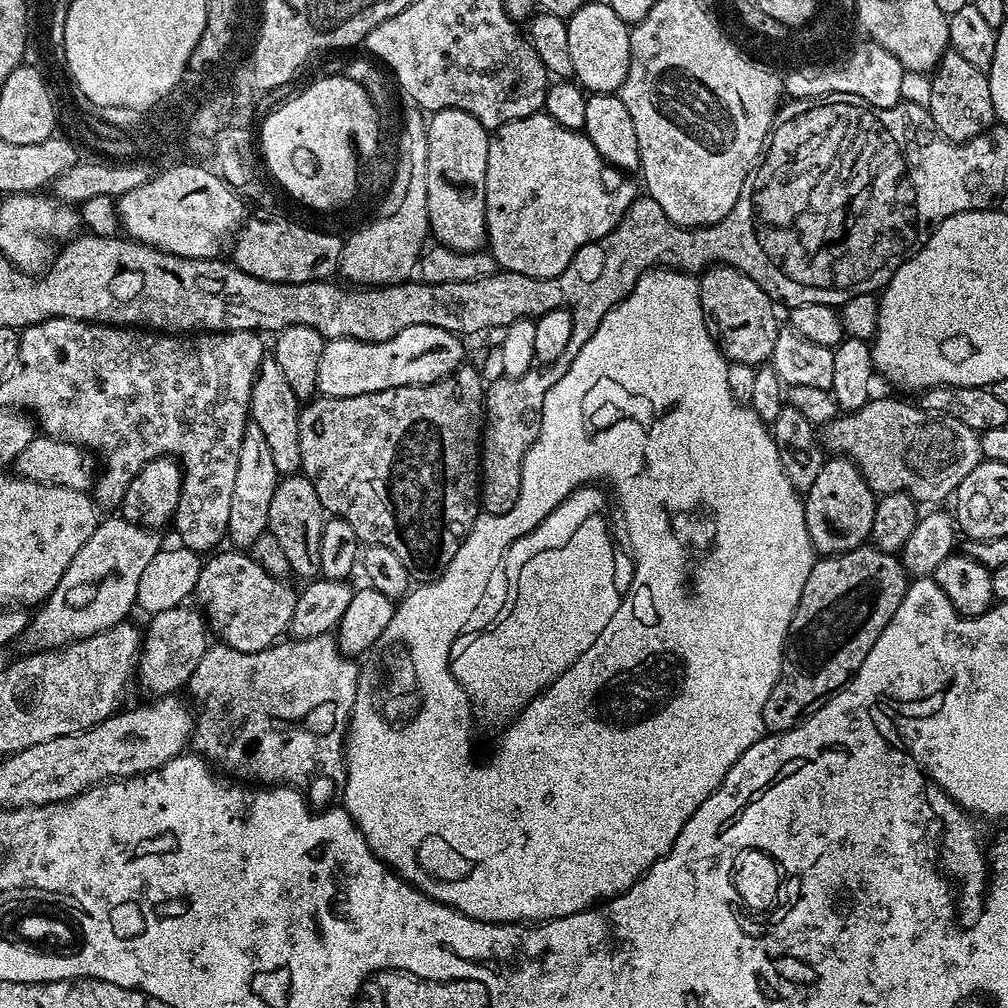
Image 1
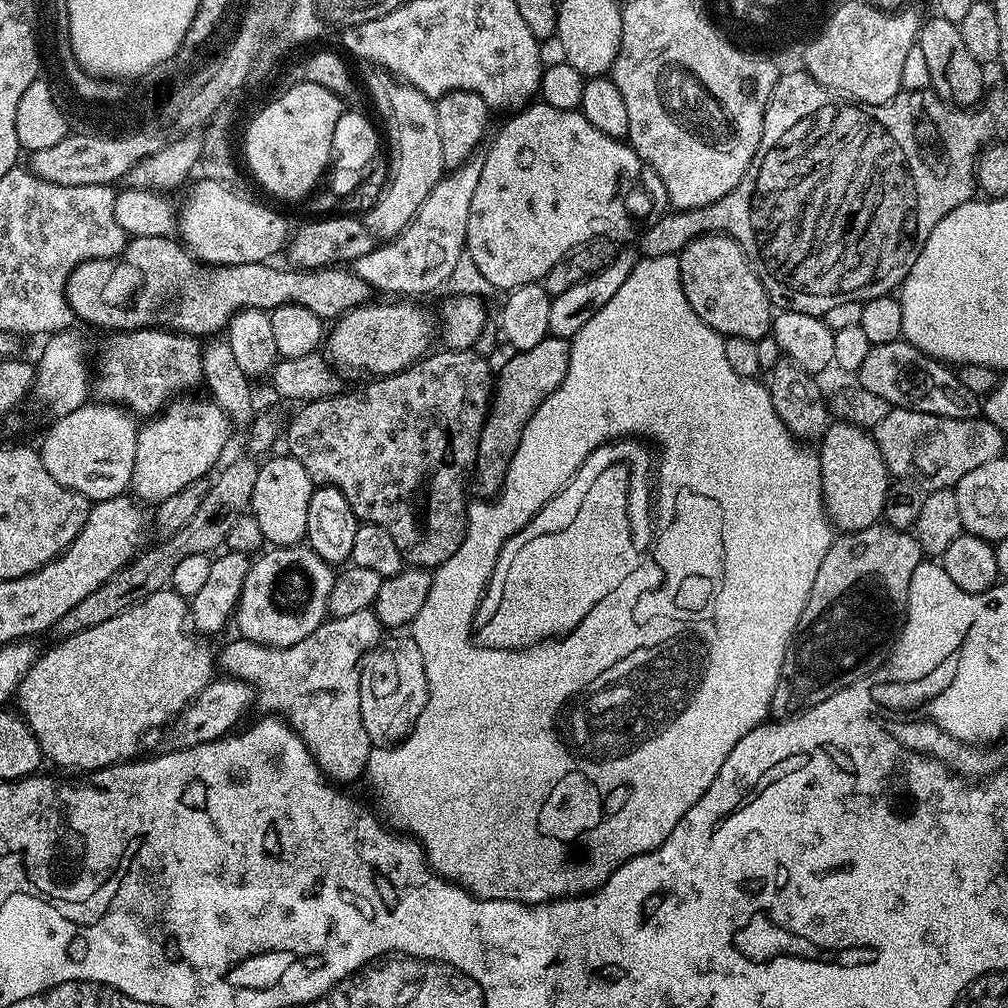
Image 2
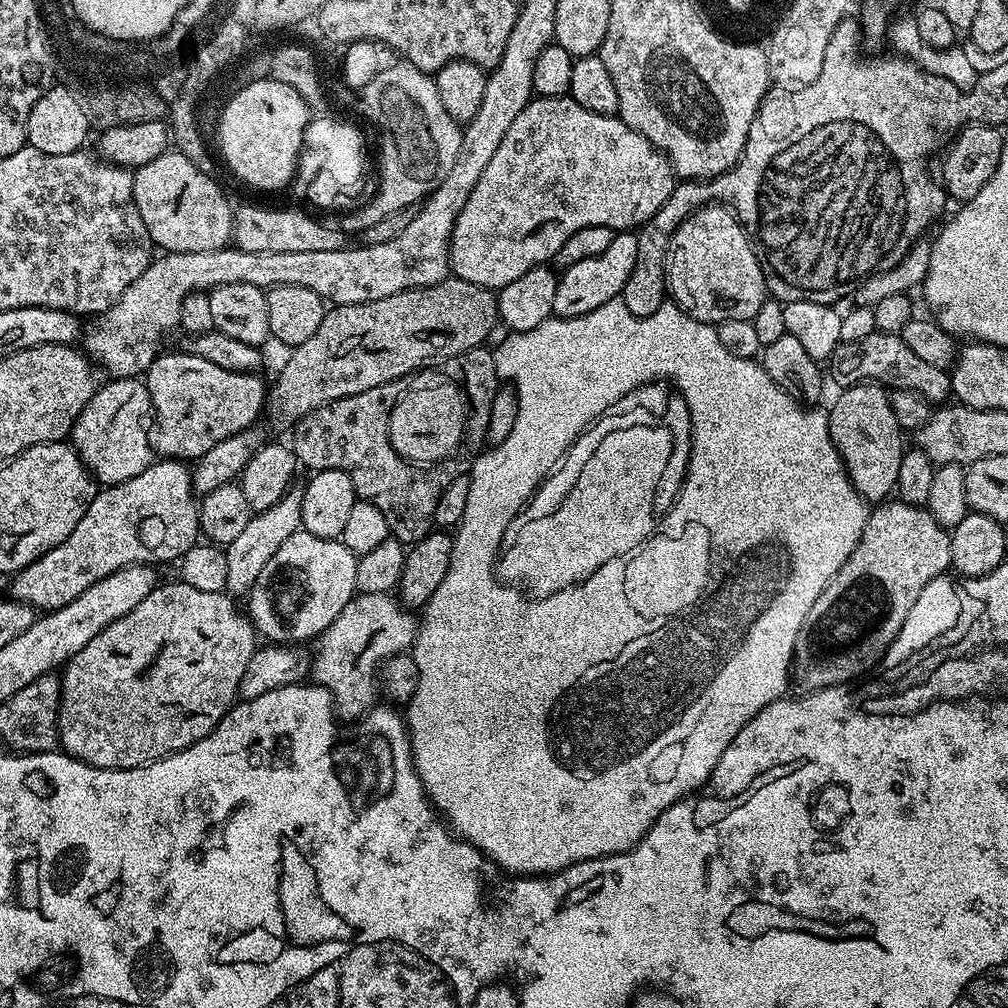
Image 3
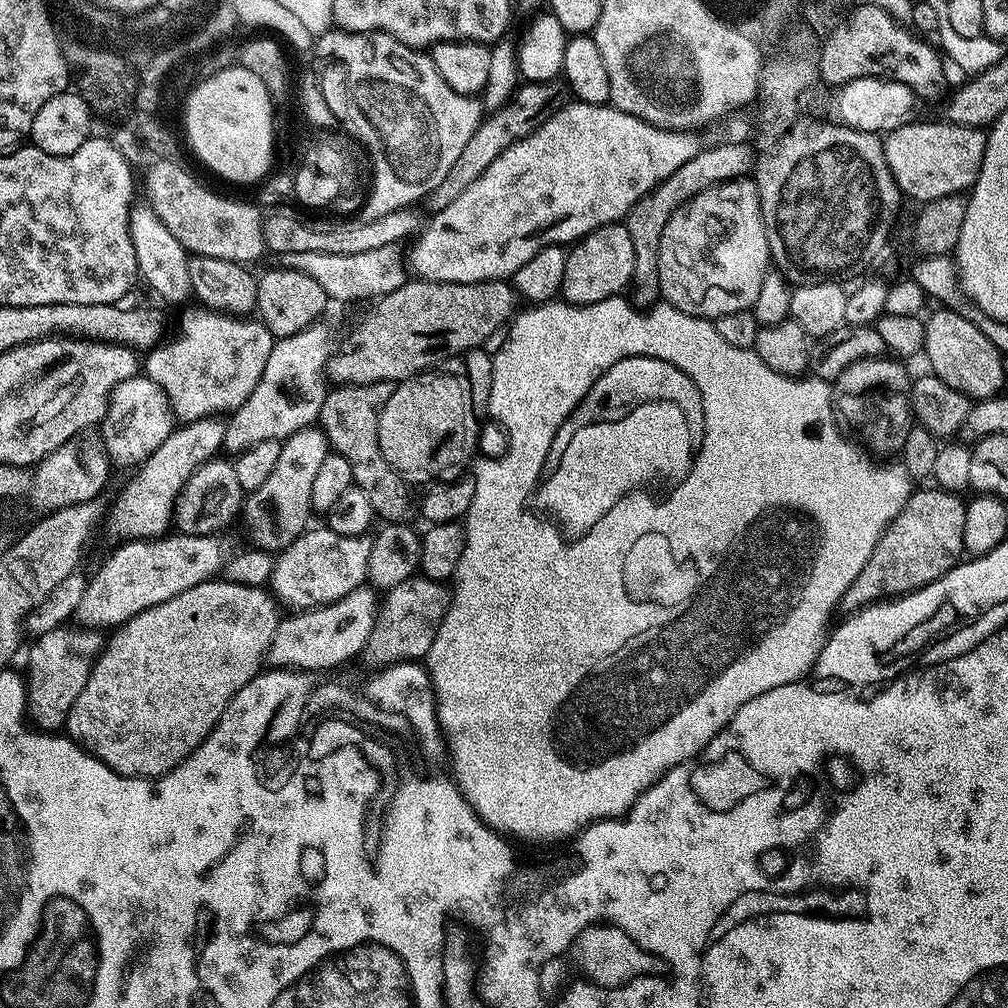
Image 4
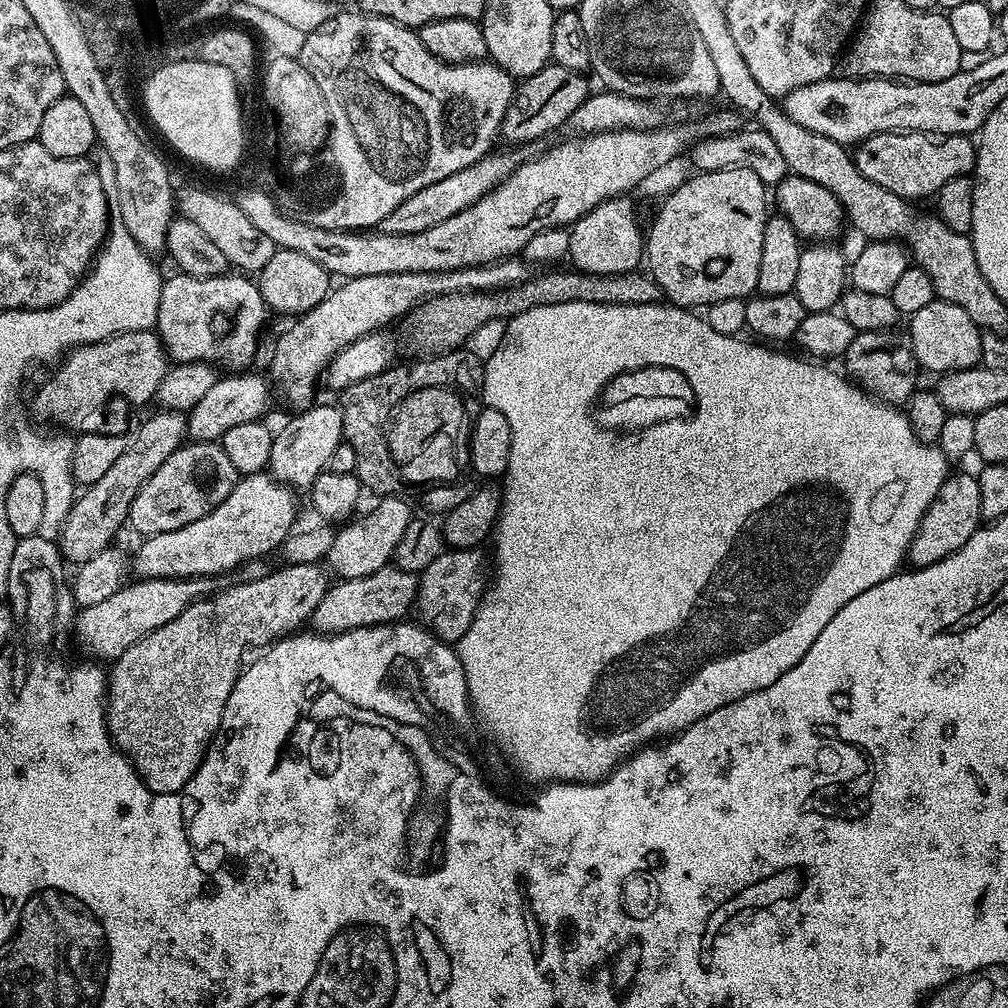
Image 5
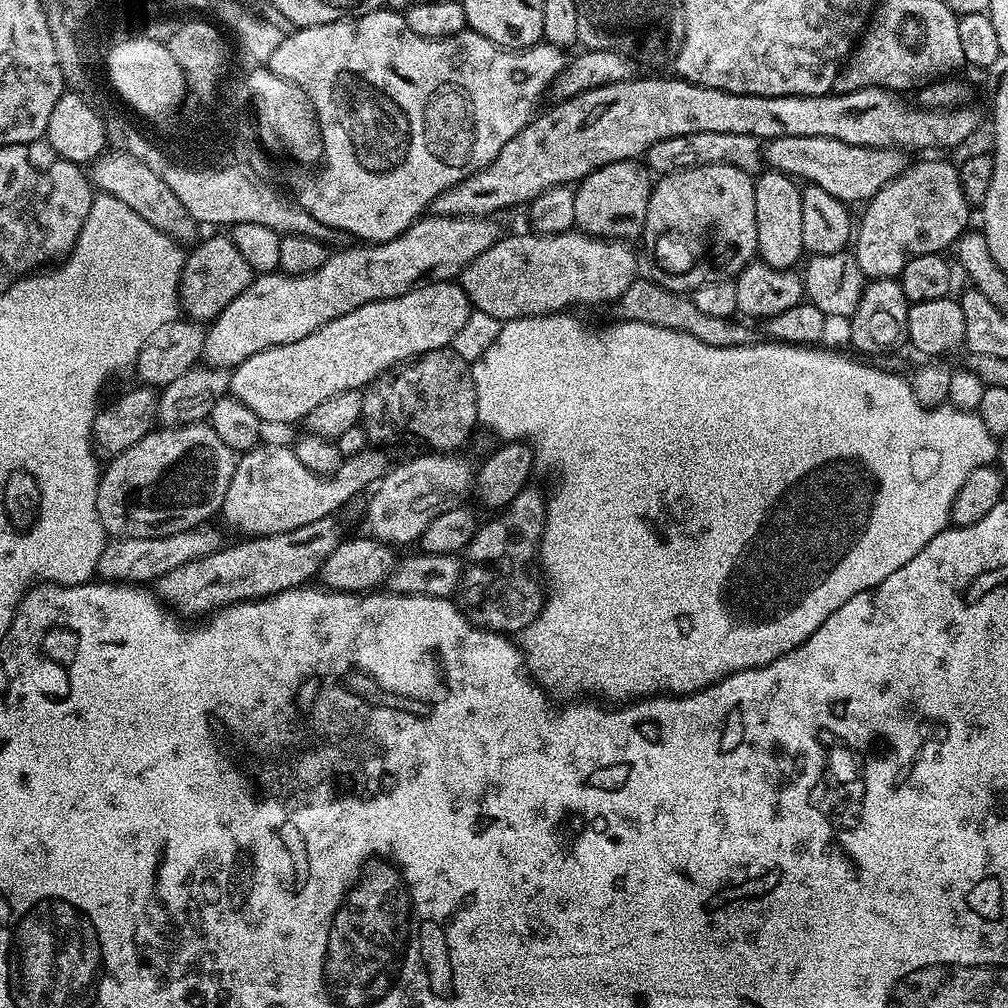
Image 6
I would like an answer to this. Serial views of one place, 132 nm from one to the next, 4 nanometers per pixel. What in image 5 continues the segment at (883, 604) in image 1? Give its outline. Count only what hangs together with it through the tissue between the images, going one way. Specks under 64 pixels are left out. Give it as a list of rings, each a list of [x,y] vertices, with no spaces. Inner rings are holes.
[[[968,472],[949,475],[936,501],[926,510],[918,530],[914,534],[911,546],[908,547],[907,563],[912,568],[925,568],[934,562],[942,562],[950,554],[954,554],[981,527],[980,511],[982,510],[982,490],[979,479]]]

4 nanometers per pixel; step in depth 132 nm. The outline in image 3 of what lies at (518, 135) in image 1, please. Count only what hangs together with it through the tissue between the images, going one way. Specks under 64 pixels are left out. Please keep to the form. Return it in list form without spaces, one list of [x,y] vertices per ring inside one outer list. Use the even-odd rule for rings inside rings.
[[[571,95],[536,96],[514,118],[494,158],[486,162],[482,178],[470,190],[466,206],[452,231],[450,272],[457,280],[499,290],[522,278],[526,270],[547,265],[578,230],[606,226],[610,230],[636,230],[656,214],[676,189],[678,177],[668,157],[642,134],[630,130],[619,115],[603,116],[578,106]]]

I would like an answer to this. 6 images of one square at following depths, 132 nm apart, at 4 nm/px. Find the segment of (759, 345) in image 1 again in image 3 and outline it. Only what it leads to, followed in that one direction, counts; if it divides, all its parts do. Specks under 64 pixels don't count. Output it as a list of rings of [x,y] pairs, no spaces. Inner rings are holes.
[[[708,204],[691,212],[668,238],[665,252],[664,283],[671,299],[683,312],[703,324],[713,326],[727,320],[752,320],[758,314],[758,306],[766,298],[764,275],[760,269],[760,260],[752,247],[752,239],[744,230],[744,225],[736,219],[731,207],[723,204]]]

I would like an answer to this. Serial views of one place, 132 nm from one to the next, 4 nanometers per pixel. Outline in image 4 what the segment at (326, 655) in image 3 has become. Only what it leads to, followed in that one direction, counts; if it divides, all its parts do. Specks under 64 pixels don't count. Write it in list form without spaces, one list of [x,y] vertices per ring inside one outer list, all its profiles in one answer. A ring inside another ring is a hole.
[[[417,574],[406,578],[406,582],[398,582],[398,586],[387,589],[385,596],[388,597],[385,600],[383,597],[378,604],[374,630],[370,630],[366,657],[368,656],[372,666],[423,661],[430,646],[434,646],[438,626],[442,626],[442,618],[446,618],[448,605],[452,602],[449,585]]]

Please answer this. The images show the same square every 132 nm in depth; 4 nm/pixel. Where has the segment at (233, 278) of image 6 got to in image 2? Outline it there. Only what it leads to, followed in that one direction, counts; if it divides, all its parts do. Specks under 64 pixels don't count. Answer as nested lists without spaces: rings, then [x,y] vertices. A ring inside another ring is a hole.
[[[180,394],[169,400],[159,414],[145,423],[148,424],[145,428],[143,425],[137,431],[138,446],[134,450],[130,492],[145,505],[155,506],[166,498],[174,498],[174,494],[186,490],[190,482],[205,479],[209,475],[207,472],[211,473],[221,463],[220,455],[234,429],[233,421],[215,400],[192,395],[196,394]]]

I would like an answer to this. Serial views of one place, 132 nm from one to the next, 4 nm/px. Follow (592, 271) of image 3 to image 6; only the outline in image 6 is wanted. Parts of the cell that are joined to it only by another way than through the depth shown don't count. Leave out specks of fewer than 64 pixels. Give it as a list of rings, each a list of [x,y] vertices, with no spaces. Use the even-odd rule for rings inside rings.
[[[639,159],[610,162],[579,181],[574,188],[575,227],[604,240],[635,241],[643,233],[646,206],[650,202],[653,173]]]

